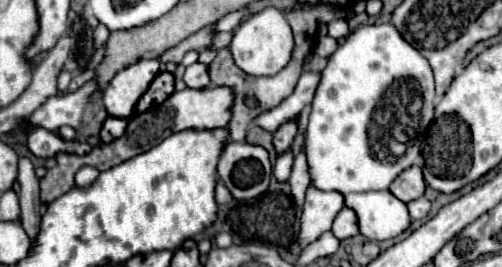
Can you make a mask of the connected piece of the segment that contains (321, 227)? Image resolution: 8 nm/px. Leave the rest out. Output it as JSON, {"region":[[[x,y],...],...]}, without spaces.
{"region":[[[317,188],[307,190],[303,214],[301,214],[301,230],[297,234],[297,244],[305,250],[311,242],[315,242],[321,234],[331,230],[333,218],[343,208],[339,192],[323,192]]]}

